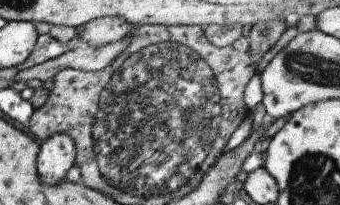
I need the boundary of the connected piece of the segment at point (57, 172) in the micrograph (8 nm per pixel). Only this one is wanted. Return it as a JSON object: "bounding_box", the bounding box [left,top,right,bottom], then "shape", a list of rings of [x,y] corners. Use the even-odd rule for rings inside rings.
{"bounding_box":[37,133,76,186],"shape":[[[56,133],[40,146],[37,158],[38,176],[48,186],[57,186],[76,163],[76,147],[72,137]]]}

